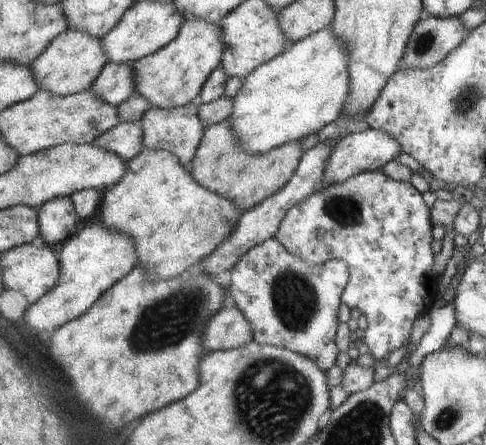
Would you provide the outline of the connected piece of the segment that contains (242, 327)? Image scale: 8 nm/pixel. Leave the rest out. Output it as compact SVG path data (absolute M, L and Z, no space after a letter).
M237 306L224 307L217 312L211 318L206 334L203 334L203 346L206 346L206 354L233 350L246 344L253 344L253 341L255 341L253 328Z

